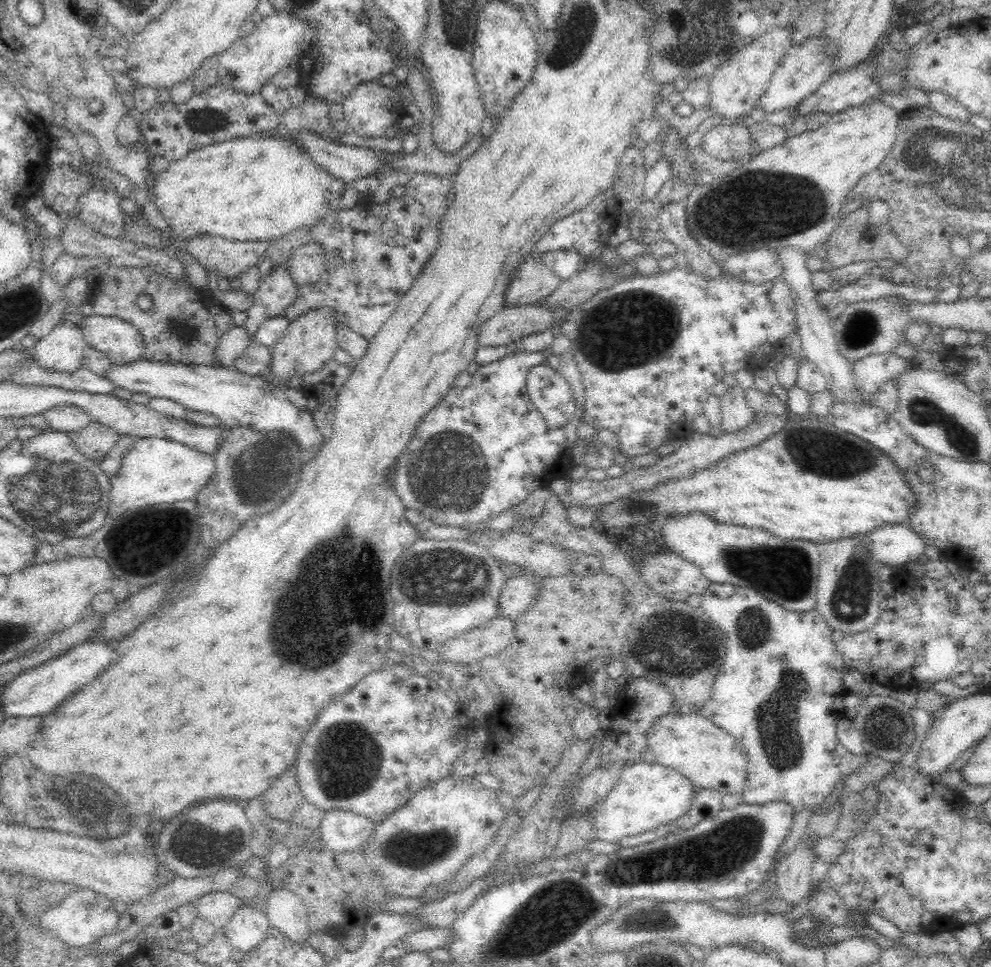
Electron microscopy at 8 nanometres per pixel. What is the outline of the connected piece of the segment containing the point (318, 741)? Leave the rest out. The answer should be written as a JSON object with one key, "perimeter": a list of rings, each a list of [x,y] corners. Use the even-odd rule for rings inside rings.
{"perimeter":[[[388,659],[344,696],[324,706],[316,724],[304,736],[296,758],[296,776],[305,800],[324,811],[352,811],[378,822],[388,818],[420,790],[431,788],[436,780],[452,774],[454,763],[466,752],[466,737],[473,727],[442,728],[454,716],[456,701],[455,695],[444,691],[437,681],[422,676],[418,669]]]}

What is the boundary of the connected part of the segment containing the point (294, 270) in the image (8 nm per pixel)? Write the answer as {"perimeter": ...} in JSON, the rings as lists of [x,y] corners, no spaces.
{"perimeter":[[[312,241],[297,246],[292,250],[286,267],[298,287],[318,282],[326,267],[324,247]]]}

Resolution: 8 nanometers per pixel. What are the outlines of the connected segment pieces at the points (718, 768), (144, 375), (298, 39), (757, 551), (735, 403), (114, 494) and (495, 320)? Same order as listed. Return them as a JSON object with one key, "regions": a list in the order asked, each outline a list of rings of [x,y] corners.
{"regions":[[[[691,709],[662,715],[645,731],[644,751],[652,762],[670,767],[692,781],[695,789],[712,789],[722,795],[744,794],[747,752],[741,742]]],[[[142,358],[140,360],[135,360],[134,362],[128,364],[121,364],[121,365],[113,364],[106,371],[105,377],[108,378],[108,380],[111,380],[112,384],[114,384],[115,387],[126,388],[126,390],[130,390],[132,393],[144,392],[144,394],[149,394],[151,397],[154,398],[166,397],[175,400],[178,404],[181,404],[182,406],[185,406],[187,410],[204,412],[210,415],[214,415],[216,416],[216,418],[219,418],[223,422],[224,427],[250,427],[252,431],[258,431],[260,433],[261,432],[278,432],[278,434],[286,433],[292,436],[294,440],[298,440],[298,446],[300,446],[302,450],[310,450],[310,448],[318,448],[318,446],[324,446],[324,444],[326,444],[327,442],[327,440],[324,440],[324,438],[322,438],[320,432],[318,432],[312,413],[306,407],[296,407],[295,405],[293,405],[284,394],[284,388],[270,384],[267,381],[266,377],[264,377],[264,375],[252,376],[250,374],[244,374],[243,372],[240,372],[235,368],[229,369],[226,367],[220,367],[215,365],[195,365],[195,364],[188,364],[188,363],[172,364],[167,362],[152,362]]],[[[274,12],[264,17],[256,30],[236,40],[226,51],[217,56],[219,84],[244,93],[260,91],[280,71],[293,64],[305,50],[310,38],[311,25],[305,18],[296,18],[291,12]]],[[[704,513],[684,514],[663,520],[656,528],[661,544],[684,560],[699,566],[710,583],[754,589],[764,598],[789,611],[808,611],[816,606],[820,574],[820,548],[808,540],[780,540],[762,528],[718,524]]],[[[730,381],[728,390],[720,396],[720,400],[722,418],[719,431],[736,432],[753,420],[754,411],[749,407],[745,391],[739,383]]],[[[144,437],[136,439],[128,452],[123,456],[120,462],[118,472],[111,476],[110,502],[108,514],[124,514],[132,508],[144,508],[148,504],[172,504],[172,502],[183,500],[194,500],[198,492],[204,490],[208,480],[212,478],[215,472],[215,462],[213,456],[188,448],[180,442],[160,437]]],[[[506,305],[495,316],[488,318],[478,332],[476,348],[510,345],[568,317],[569,310],[549,310],[542,305]]]]}

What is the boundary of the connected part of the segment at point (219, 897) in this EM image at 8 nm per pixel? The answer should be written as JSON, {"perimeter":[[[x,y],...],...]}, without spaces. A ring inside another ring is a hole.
{"perimeter":[[[226,891],[211,892],[193,900],[193,903],[197,906],[198,916],[206,920],[218,931],[232,918],[240,904],[250,904],[256,911],[264,912],[266,902],[265,891],[252,899],[239,899]]]}

